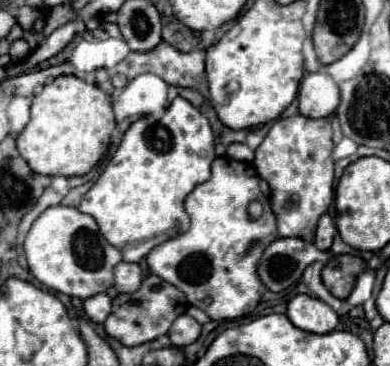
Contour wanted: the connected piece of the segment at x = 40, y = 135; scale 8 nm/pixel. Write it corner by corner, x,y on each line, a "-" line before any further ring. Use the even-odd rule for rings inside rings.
59,76
51,80
31,104
31,120
17,136
17,150
21,158
37,174
47,176
83,176
101,158
109,146
115,128
111,98
77,76

